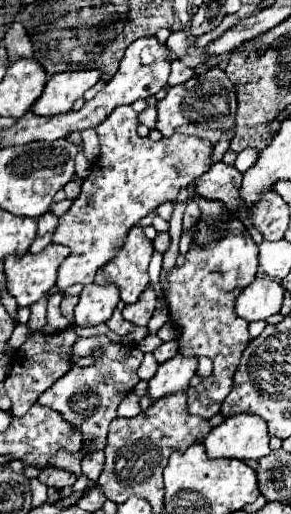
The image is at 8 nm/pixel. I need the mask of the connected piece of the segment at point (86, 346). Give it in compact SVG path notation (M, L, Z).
M96 335L96 337L88 337L88 339L80 337L72 345L72 355L74 357L76 355L90 355L96 347L104 349L104 359L96 361L90 367L78 367L72 363L70 371L66 375L62 375L50 389L46 389L38 397L38 403L62 413L62 417L68 419L68 423L76 425L84 435L84 443L88 443L92 439L96 441L96 447L92 447L90 451L104 449L108 425L112 419L116 419L116 407L120 405L120 401L138 383L138 367L144 357L144 353L136 345L110 341L106 335Z

